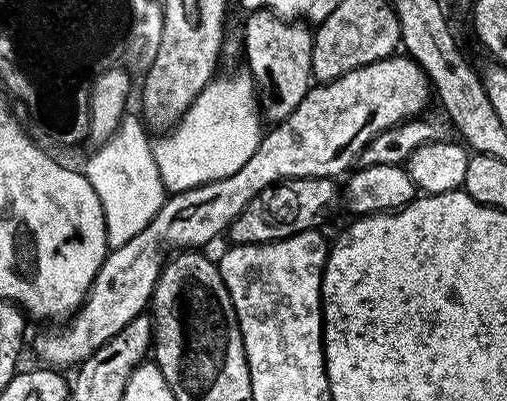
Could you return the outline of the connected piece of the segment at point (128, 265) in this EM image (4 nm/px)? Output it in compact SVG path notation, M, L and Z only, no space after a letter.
M394 54L385 60L376 60L367 66L345 72L342 76L321 83L325 84L319 85L318 88L317 85L310 87L303 102L295 106L295 110L286 120L276 121L270 127L273 129L270 132L268 129L262 135L261 144L255 150L255 154L247 158L247 162L240 170L222 180L201 184L197 188L189 188L186 192L170 195L155 214L154 220L141 233L136 234L126 245L112 249L106 255L95 274L85 301L68 322L62 323L65 324L62 328L57 328L50 334L49 341L45 344L45 352L49 355L48 367L54 370L66 370L65 368L72 369L74 366L79 366L84 360L91 358L95 350L99 350L99 346L115 338L115 334L119 334L119 330L123 330L127 322L142 315L150 307L155 282L159 278L161 265L165 263L170 250L197 250L205 246L201 244L211 243L220 232L222 235L226 231L233 219L247 206L247 202L251 202L251 198L255 198L267 185L276 184L278 180L293 180L297 176L337 178L340 177L340 172L348 173L358 163L361 151L369 145L371 138L383 134L383 130L400 124L402 120L420 117L424 113L421 111L424 110L429 96L431 100L428 76L407 54Z

